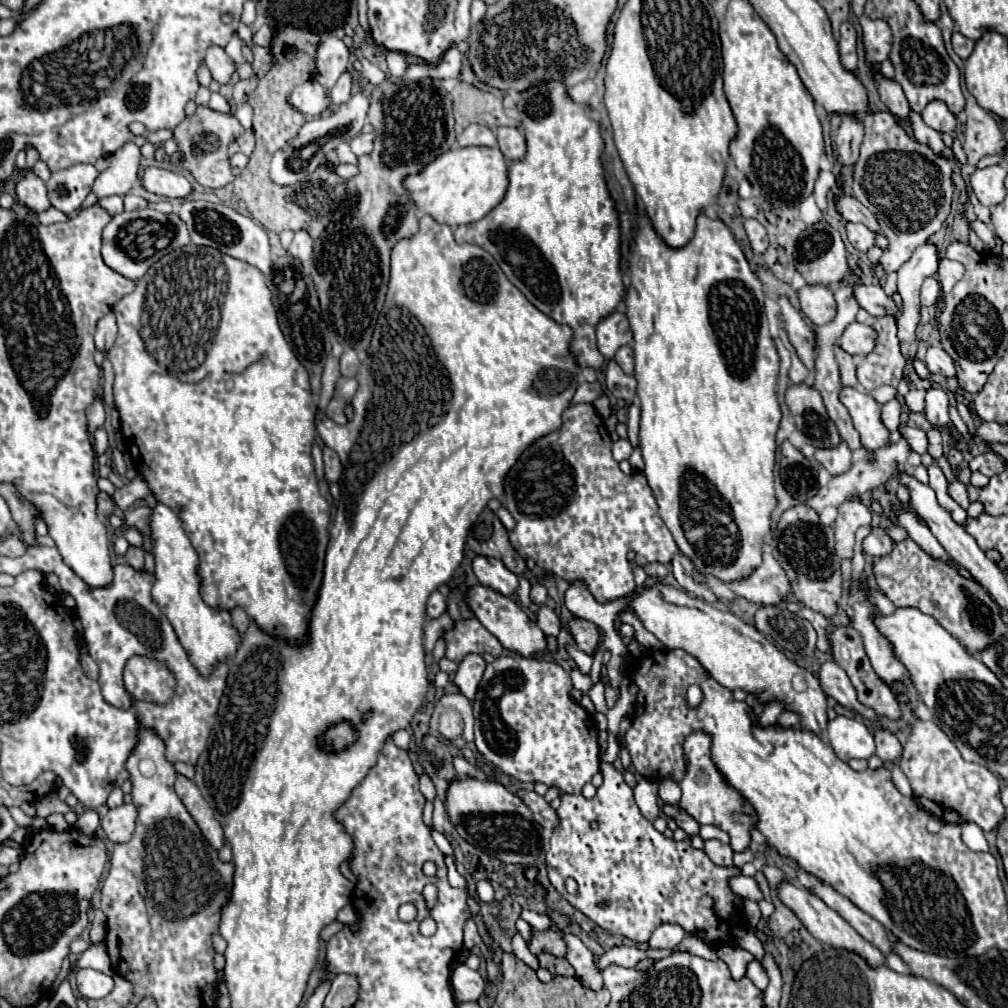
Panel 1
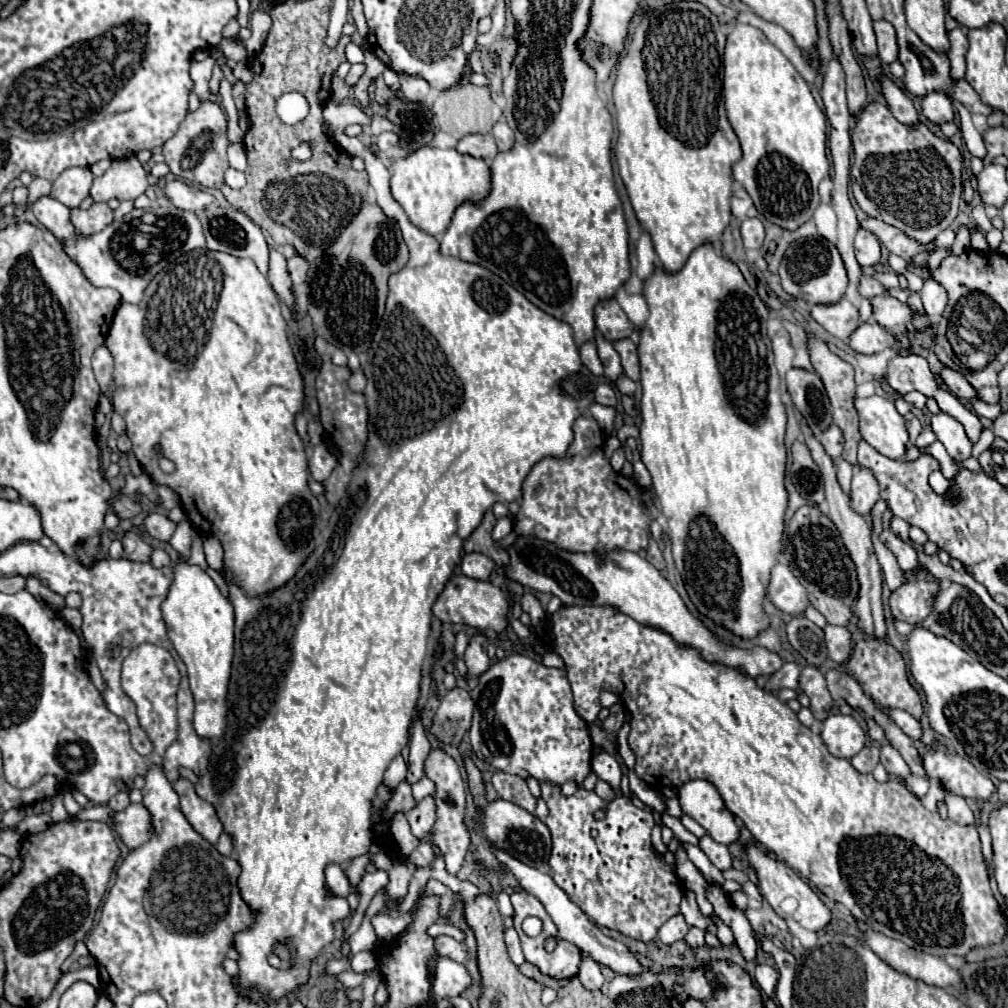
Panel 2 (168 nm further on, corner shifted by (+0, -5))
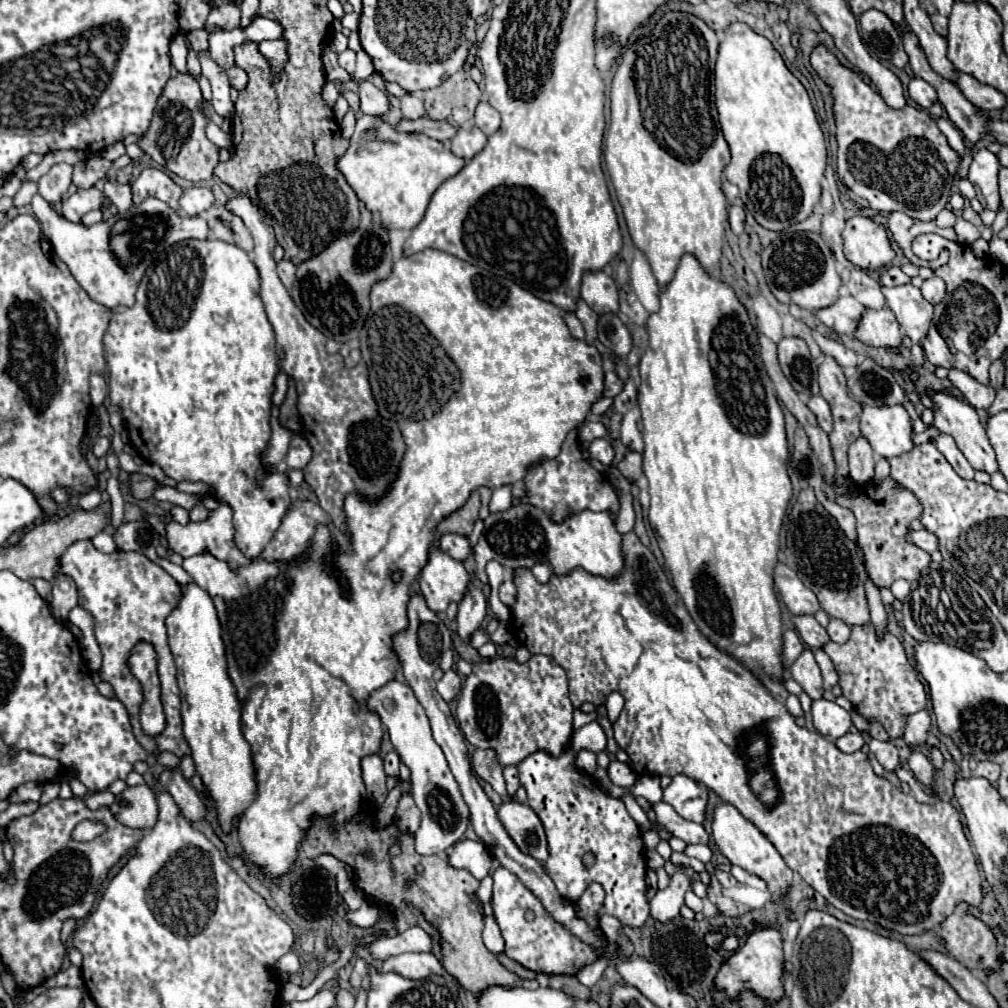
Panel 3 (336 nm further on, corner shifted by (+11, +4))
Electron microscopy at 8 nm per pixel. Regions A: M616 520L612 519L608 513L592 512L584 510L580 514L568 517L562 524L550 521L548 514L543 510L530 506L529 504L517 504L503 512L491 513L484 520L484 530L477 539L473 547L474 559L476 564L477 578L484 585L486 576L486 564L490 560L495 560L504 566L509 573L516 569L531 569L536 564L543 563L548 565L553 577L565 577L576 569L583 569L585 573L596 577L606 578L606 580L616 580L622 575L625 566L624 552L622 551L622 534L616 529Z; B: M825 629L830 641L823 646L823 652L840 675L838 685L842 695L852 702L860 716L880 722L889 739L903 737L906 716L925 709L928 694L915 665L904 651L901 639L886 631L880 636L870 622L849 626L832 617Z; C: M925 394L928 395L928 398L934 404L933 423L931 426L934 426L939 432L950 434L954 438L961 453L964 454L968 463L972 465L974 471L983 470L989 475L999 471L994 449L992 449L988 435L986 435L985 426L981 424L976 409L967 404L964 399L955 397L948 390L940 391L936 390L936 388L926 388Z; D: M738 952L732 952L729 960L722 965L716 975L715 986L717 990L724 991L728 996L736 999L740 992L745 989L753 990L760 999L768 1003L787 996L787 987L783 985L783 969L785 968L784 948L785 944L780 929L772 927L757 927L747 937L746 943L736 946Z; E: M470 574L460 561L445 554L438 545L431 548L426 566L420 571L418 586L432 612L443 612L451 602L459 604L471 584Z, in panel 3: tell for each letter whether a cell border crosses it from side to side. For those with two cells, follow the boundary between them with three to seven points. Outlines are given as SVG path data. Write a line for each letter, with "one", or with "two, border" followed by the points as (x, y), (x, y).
A: one
B: two, border (850, 626), (849, 637), (846, 641), (843, 643), (830, 641)
C: one
D: one
E: one

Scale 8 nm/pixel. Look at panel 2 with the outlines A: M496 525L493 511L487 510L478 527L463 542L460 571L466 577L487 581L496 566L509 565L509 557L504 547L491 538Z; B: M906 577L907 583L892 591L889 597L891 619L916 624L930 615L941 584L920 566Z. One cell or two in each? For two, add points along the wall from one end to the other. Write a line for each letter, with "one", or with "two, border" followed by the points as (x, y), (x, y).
A: two, border (463, 552), (483, 552), (496, 565)
B: one

